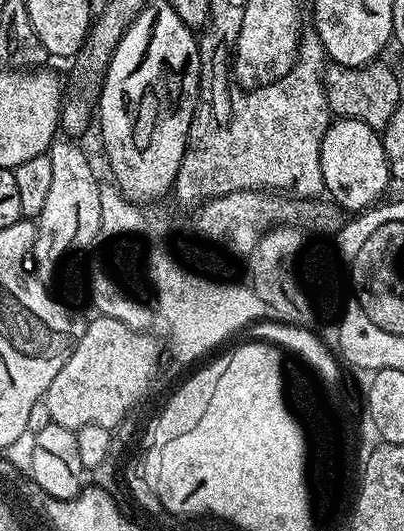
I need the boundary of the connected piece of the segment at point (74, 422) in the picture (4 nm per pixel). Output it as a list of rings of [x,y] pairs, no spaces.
[[[98,315],[92,316],[87,330],[75,342],[75,350],[69,355],[65,367],[57,371],[53,383],[49,383],[45,402],[48,405],[50,424],[78,431],[83,425],[100,425],[112,430],[123,417],[132,412],[134,405],[151,389],[151,380],[159,369],[159,345],[147,333],[135,333],[125,323]]]

